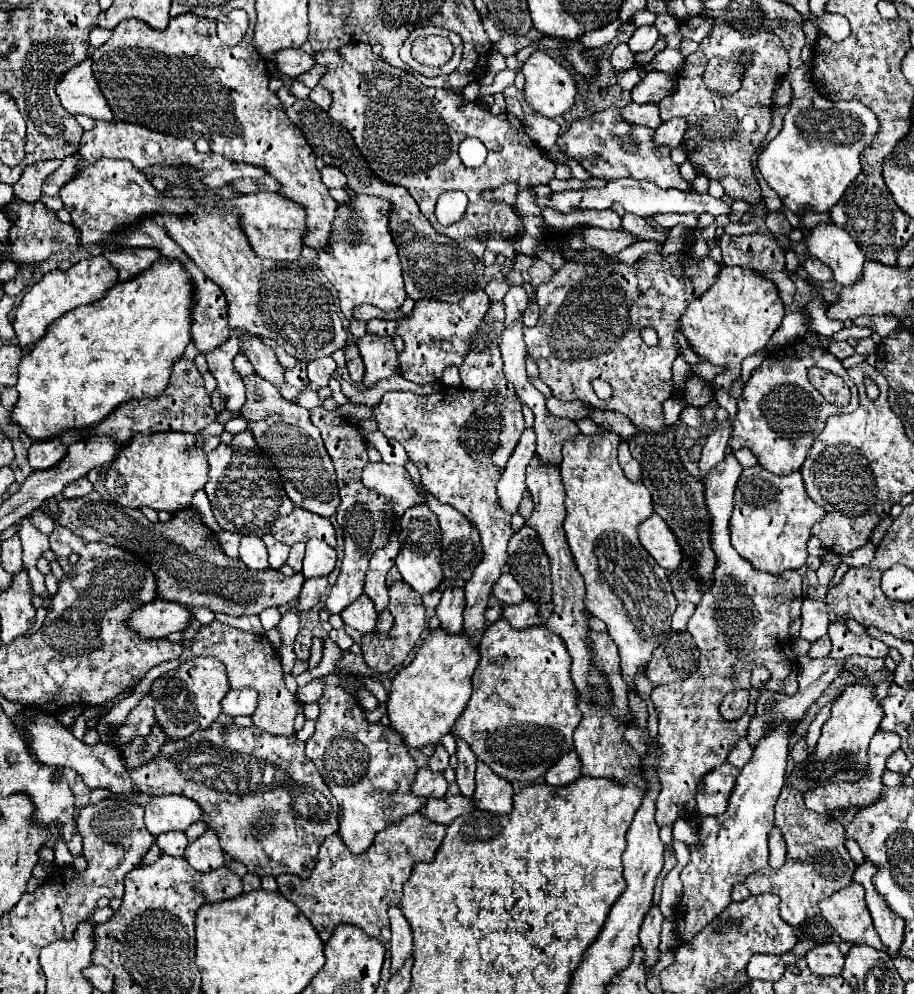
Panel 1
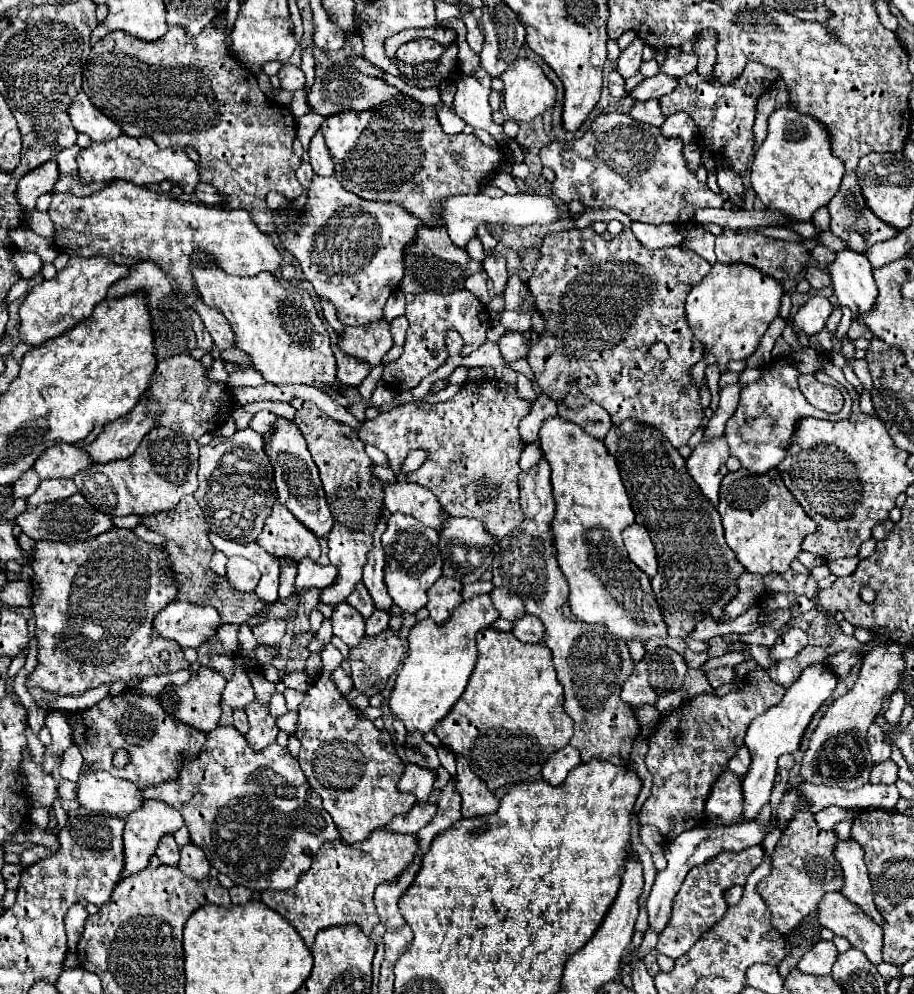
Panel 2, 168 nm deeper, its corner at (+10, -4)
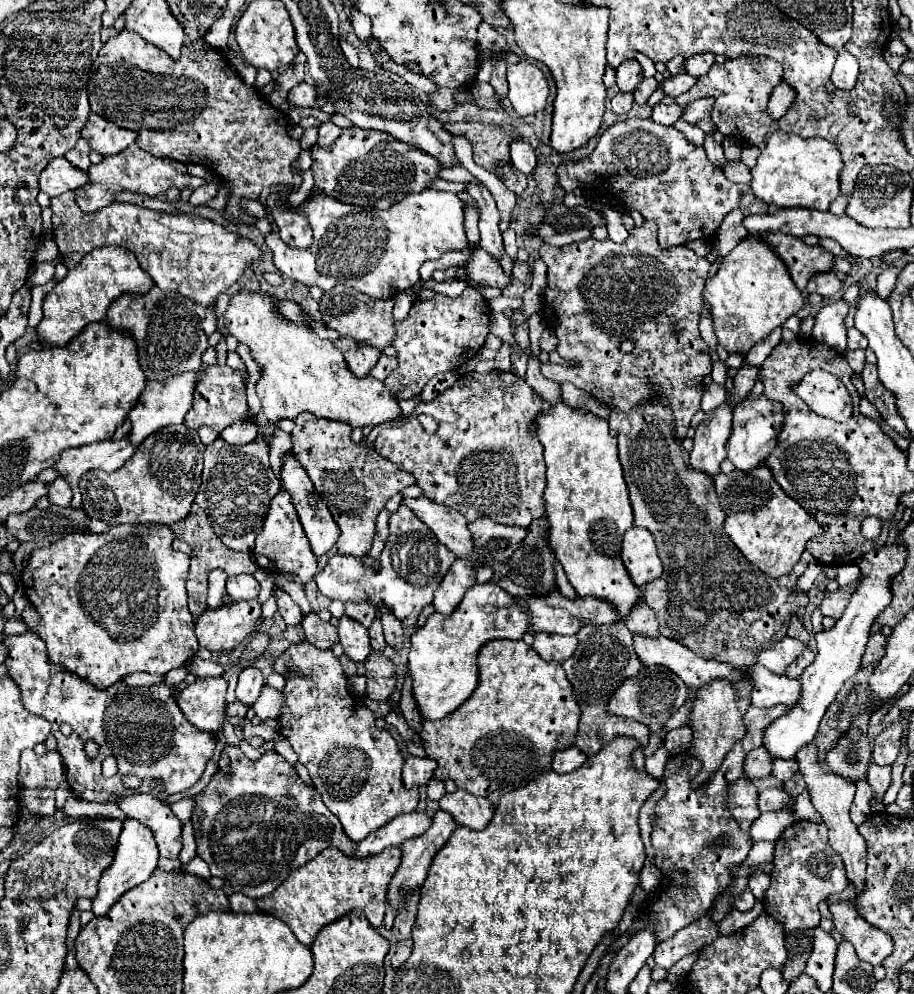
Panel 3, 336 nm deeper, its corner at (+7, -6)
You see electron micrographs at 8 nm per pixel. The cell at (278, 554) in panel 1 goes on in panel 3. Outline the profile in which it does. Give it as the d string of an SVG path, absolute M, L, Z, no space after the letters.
M274 588L274 596L278 598L278 612L282 614L284 622L288 626L300 626L304 616L302 616L300 608L292 602L292 598L288 596L288 592L284 592L282 588Z

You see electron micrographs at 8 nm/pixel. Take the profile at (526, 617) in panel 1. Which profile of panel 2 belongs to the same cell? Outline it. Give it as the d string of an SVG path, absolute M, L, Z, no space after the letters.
M525 614L523 618L513 622L513 632L511 634L515 638L519 638L521 642L533 642L533 644L537 644L537 642L543 640L543 630L545 628L543 628L541 620L537 620L537 616Z

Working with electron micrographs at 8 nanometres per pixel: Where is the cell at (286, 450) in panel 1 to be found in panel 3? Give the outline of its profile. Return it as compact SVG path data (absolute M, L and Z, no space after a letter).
M288 452L282 460L284 460L284 466L282 466L282 486L284 486L284 490L288 490L290 496L292 496L292 502L294 502L294 506L296 506L296 510L298 510L300 524L302 524L302 528L304 528L304 532L306 532L306 538L310 540L312 554L314 554L316 558L320 558L320 556L324 556L324 554L336 544L336 540L338 540L338 536L340 536L340 530L338 530L338 526L336 526L336 522L334 522L334 518L332 518L328 506L326 506L326 504L322 502L322 498L316 494L316 490L314 490L314 486L312 486L312 480L308 478L306 470L300 466L300 462L296 460L296 456Z

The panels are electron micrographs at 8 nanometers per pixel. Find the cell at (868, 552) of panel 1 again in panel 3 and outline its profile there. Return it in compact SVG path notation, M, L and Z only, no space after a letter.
M844 564L844 566L838 568L838 576L836 576L836 580L838 580L840 586L848 586L848 584L856 582L858 578L860 578L860 570L858 570L856 564Z

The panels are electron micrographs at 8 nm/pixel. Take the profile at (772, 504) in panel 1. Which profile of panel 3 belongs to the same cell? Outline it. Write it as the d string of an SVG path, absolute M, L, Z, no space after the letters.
M758 466L750 472L734 470L732 474L718 474L714 482L720 504L728 510L724 532L730 540L764 574L770 574L772 578L790 574L794 564L800 560L806 542L818 536L822 526L818 526L812 514L808 514L778 486L766 466Z

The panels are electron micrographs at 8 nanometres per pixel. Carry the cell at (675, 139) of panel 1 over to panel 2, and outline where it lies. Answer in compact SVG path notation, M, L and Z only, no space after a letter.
M685 112L669 116L661 126L661 134L669 136L669 138L679 138L683 144L697 142L697 126Z

